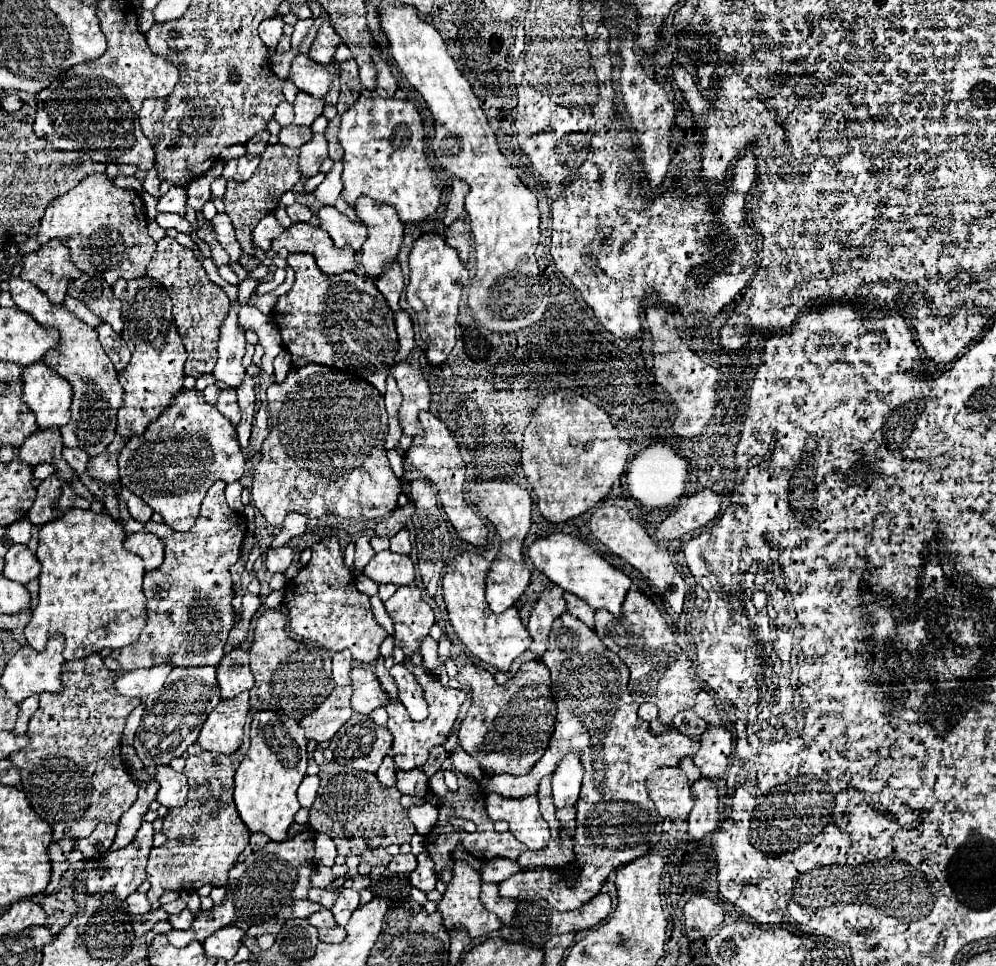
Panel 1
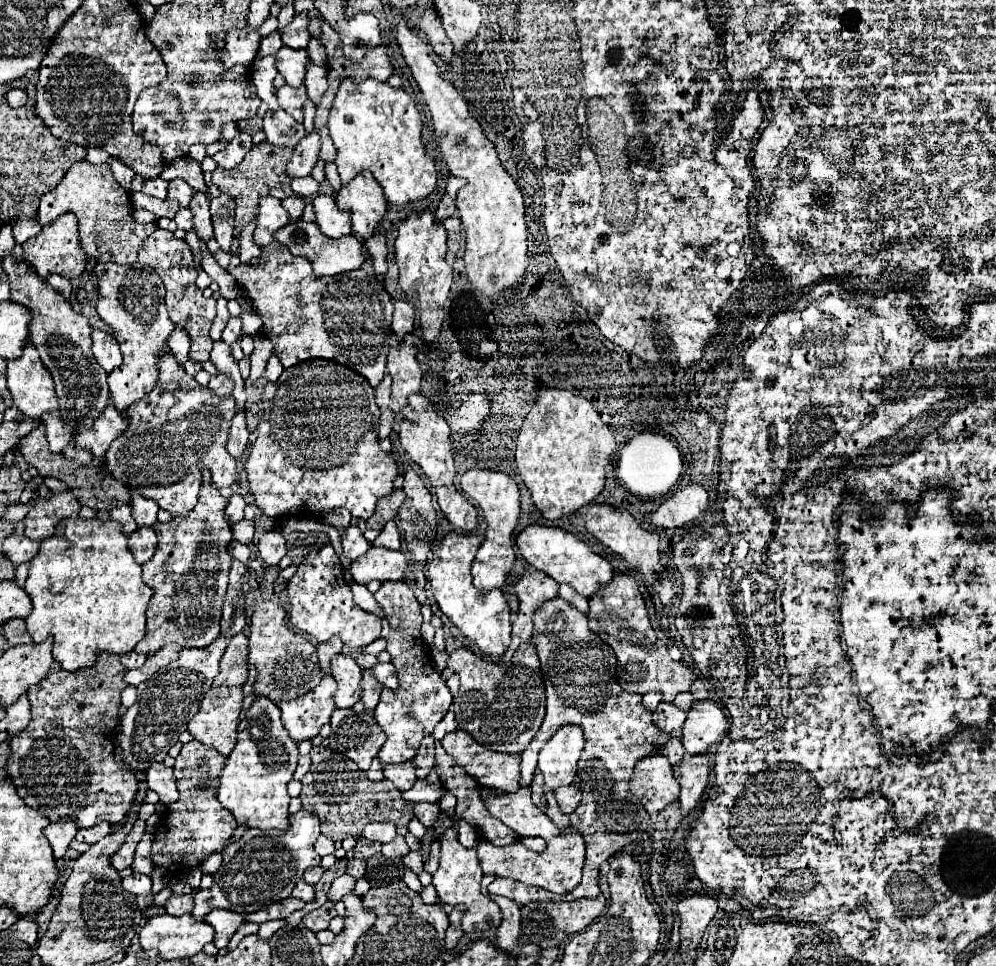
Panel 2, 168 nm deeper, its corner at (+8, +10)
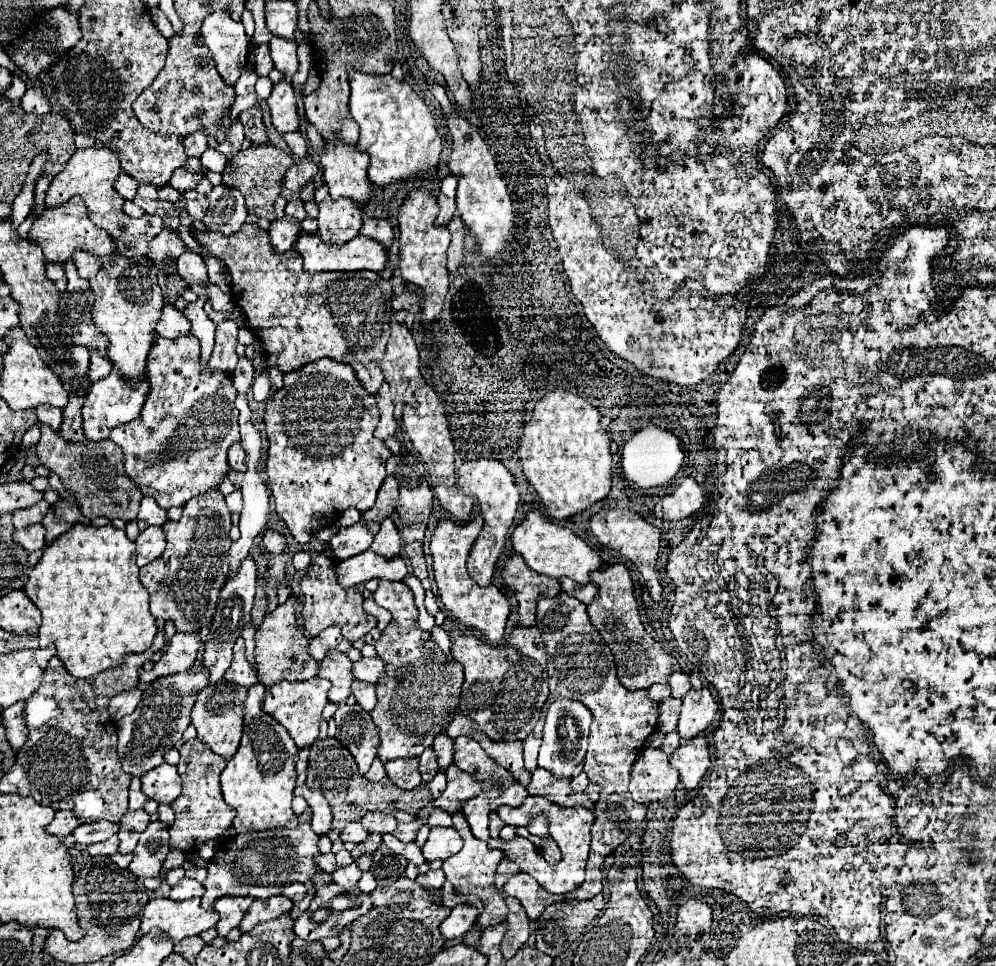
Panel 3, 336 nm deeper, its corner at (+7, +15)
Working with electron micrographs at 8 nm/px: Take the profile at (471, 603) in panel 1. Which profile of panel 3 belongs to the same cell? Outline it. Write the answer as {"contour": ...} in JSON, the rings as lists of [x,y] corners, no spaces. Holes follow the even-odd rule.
{"contour":[[[475,516],[465,524],[457,524],[453,520],[441,520],[435,528],[435,534],[431,536],[431,556],[433,556],[433,574],[437,584],[437,594],[441,604],[465,626],[477,628],[483,638],[491,644],[499,644],[505,634],[507,616],[509,616],[509,602],[505,594],[497,586],[481,588],[477,586],[471,576],[467,574],[467,556],[473,548],[473,542],[477,540],[479,532],[483,528],[483,518]]]}

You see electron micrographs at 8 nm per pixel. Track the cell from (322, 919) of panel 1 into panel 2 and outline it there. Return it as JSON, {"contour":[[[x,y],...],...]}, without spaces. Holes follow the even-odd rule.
{"contour":[[[326,901],[320,909],[314,909],[314,911],[310,911],[308,915],[304,915],[302,925],[304,925],[306,929],[318,933],[318,931],[322,931],[322,929],[328,929],[328,923],[330,923],[332,917],[336,917],[336,907],[334,907],[332,901]]]}

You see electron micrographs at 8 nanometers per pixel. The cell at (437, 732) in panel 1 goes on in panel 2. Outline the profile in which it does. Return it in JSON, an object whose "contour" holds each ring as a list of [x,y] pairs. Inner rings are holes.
{"contour":[[[386,581],[380,585],[380,589],[374,593],[376,601],[384,609],[388,623],[390,623],[390,635],[386,639],[386,651],[390,653],[390,661],[396,667],[398,673],[398,689],[382,689],[380,693],[380,703],[374,709],[376,723],[382,727],[386,733],[386,743],[382,745],[378,759],[382,765],[388,763],[404,763],[410,761],[418,747],[420,741],[432,733],[434,725],[446,715],[452,695],[442,679],[440,671],[434,667],[428,647],[424,639],[420,637],[420,625],[422,625],[422,615],[420,615],[420,603],[416,601],[412,589],[404,581]]]}

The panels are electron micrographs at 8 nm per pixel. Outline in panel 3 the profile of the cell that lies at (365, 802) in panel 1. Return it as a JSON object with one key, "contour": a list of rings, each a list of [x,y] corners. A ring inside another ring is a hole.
{"contour":[[[317,738],[311,744],[311,756],[309,756],[309,770],[307,770],[307,786],[311,790],[319,790],[331,810],[333,810],[333,822],[331,822],[331,830],[341,832],[343,828],[339,828],[339,820],[345,822],[361,822],[361,818],[369,812],[391,812],[391,810],[403,810],[409,814],[417,814],[419,808],[423,808],[429,800],[431,794],[421,786],[413,788],[413,790],[403,790],[397,788],[395,784],[391,784],[387,780],[387,776],[381,782],[369,782],[365,776],[361,776],[361,772],[357,770],[357,764],[351,756],[351,752],[347,748],[343,748],[339,744],[339,740],[335,738]]]}

